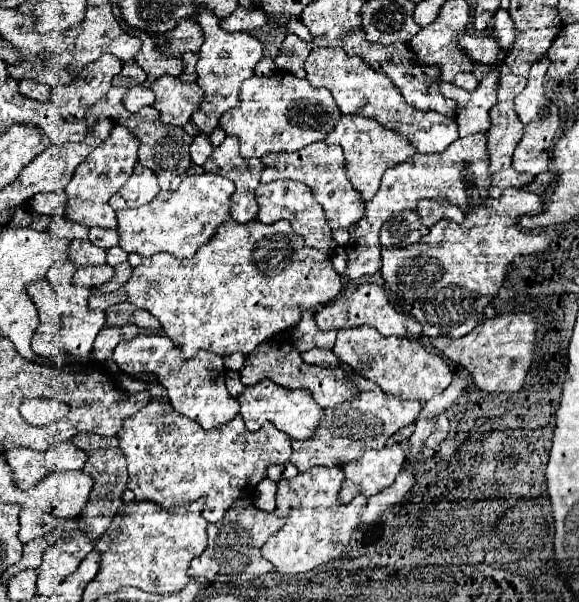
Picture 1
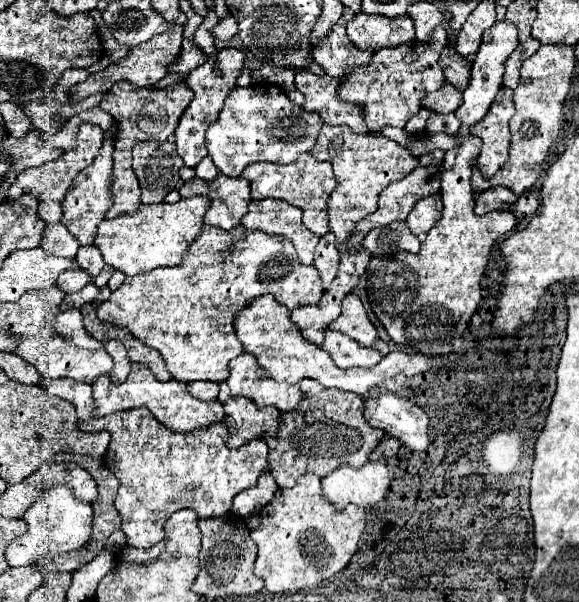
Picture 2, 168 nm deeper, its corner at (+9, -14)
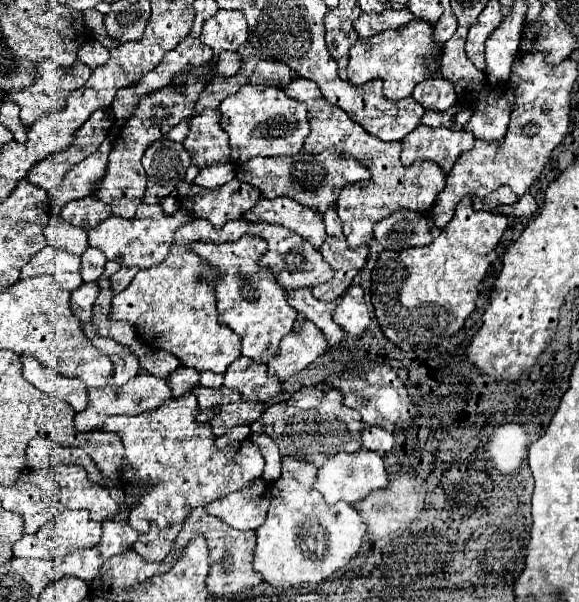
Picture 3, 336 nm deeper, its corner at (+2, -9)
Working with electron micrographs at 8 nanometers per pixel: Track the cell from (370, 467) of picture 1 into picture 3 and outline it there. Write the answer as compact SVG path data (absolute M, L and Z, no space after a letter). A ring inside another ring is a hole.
M358 449L356 453L336 453L330 455L328 461L318 469L318 479L314 487L324 495L328 505L334 505L336 501L346 501L346 503L356 503L370 495L376 489L388 487L388 473L386 473L386 463L382 455L376 455L374 451L368 449Z

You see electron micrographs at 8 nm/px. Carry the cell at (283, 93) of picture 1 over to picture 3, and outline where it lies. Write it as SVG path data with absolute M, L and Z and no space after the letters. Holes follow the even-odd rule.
M246 85L240 87L238 93L226 97L220 103L220 125L222 129L230 135L230 149L232 149L232 163L240 165L246 163L248 159L262 155L262 157L280 157L280 155L296 155L302 151L304 139L308 137L308 109L304 109L304 103L296 101L296 99L288 99L288 95L284 95L284 89L280 87L268 87L268 85Z

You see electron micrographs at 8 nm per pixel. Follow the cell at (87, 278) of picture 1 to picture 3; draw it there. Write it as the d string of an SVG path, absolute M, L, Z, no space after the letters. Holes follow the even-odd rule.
M84 283L80 285L76 291L72 291L72 299L70 299L70 307L72 307L72 313L82 321L82 323L88 323L90 321L90 315L92 315L92 305L98 297L98 283Z

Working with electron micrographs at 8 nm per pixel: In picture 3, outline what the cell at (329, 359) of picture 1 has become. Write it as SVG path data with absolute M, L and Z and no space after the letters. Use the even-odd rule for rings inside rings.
M326 383L310 385L310 391L296 391L288 401L268 405L262 417L258 419L258 425L262 425L262 431L272 437L274 443L280 447L280 455L300 455L316 467L322 467L328 455L340 451L352 453L362 447L360 431L364 431L364 425L360 413L356 409L344 407L342 399L344 395L340 395L340 389L336 387L330 387Z

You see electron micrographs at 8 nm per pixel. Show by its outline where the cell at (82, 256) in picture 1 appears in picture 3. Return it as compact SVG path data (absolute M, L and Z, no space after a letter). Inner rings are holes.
M76 271L76 273L62 273L62 275L58 275L56 277L56 281L58 281L58 285L62 287L62 289L66 289L66 291L74 291L76 287L80 287L84 281L80 279L80 273Z

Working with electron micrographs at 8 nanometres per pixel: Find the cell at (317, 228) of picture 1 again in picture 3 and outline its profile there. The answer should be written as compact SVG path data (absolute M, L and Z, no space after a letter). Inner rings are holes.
M288 197L280 199L258 199L254 209L244 213L244 219L252 223L276 223L296 231L302 239L314 243L316 249L326 239L324 221L310 207L304 207Z

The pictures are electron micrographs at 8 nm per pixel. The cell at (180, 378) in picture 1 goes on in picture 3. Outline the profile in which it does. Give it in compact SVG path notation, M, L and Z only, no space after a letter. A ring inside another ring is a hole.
M138 373L134 379L130 379L122 387L110 383L106 387L88 389L88 407L84 411L76 413L74 423L76 423L78 431L94 431L94 429L100 429L104 419L110 415L138 415L138 413L144 413L148 409L160 407L170 397L172 397L172 391L170 391L166 379L156 379L152 375Z

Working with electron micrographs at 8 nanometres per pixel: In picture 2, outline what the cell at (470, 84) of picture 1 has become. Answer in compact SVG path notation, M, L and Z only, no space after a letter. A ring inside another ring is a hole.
M443 84L437 92L431 92L421 98L421 108L433 110L437 114L451 114L455 112L455 108L459 108L461 96L463 94L457 92L457 88L453 88L451 84Z

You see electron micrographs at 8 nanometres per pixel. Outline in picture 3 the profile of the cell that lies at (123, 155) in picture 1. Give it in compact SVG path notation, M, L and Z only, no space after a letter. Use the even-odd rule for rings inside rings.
M90 193L86 195L84 199L74 199L72 203L64 205L62 213L60 213L68 223L84 229L84 231L90 231L92 227L96 227L98 223L102 223L104 219L110 217L110 211L108 211L108 205L102 203L100 199L96 199L96 193Z

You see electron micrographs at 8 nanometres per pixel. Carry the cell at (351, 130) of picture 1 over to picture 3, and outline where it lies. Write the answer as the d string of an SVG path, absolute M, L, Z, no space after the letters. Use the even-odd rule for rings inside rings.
M292 79L288 87L284 87L284 93L296 101L302 101L308 107L310 117L310 135L304 141L304 149L308 153L316 151L336 151L336 155L348 155L356 159L358 163L364 163L368 171L372 171L368 181L360 183L348 183L342 187L340 197L336 201L336 211L344 227L344 235L350 247L358 245L370 245L374 239L374 225L394 213L396 209L410 209L410 211L426 211L438 197L438 193L446 185L446 175L436 167L436 163L428 161L416 161L412 165L402 165L400 151L402 143L384 143L382 139L376 139L374 135L368 135L358 123L350 123L350 117L340 109L330 105L322 95L316 83L308 79Z

